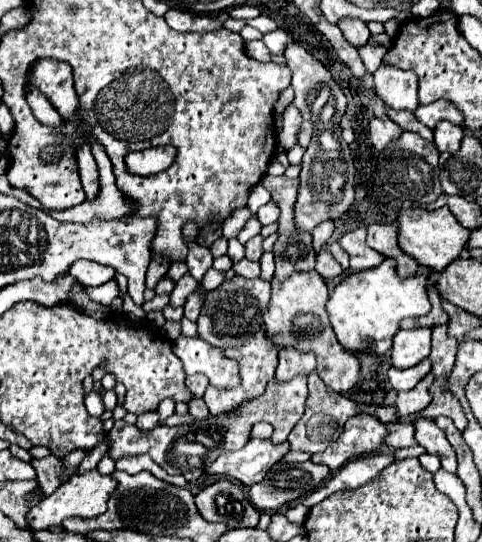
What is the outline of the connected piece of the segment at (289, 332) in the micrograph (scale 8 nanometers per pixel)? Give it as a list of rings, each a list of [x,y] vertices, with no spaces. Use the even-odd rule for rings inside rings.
[[[315,270],[291,274],[291,278],[285,278],[283,282],[273,278],[271,280],[271,302],[269,302],[269,310],[263,320],[275,344],[279,344],[281,348],[293,346],[301,352],[307,352],[307,350],[315,352],[319,378],[331,390],[347,392],[355,386],[359,378],[359,362],[351,352],[343,350],[343,346],[339,344],[331,328],[327,310],[325,310],[327,298],[329,298],[329,288],[325,286],[323,278],[315,274]],[[305,314],[311,314],[311,316],[305,316]]]

